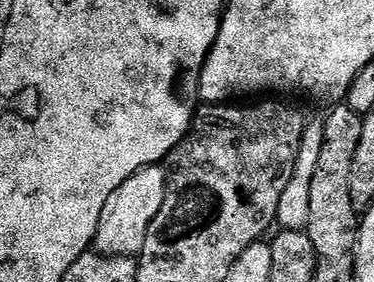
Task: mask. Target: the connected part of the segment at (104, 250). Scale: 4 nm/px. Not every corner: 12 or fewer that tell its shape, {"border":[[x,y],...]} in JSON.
{"border":[[143,167],[109,193],[93,244],[137,257],[161,213],[168,172]]}

